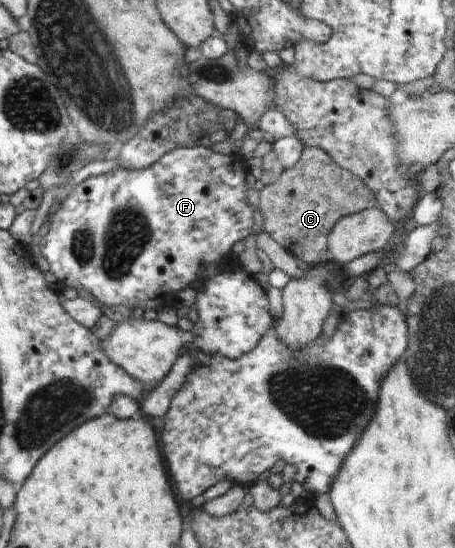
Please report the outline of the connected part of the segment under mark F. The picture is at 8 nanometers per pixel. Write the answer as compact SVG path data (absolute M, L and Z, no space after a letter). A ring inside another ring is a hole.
M205 146L195 147L178 147L167 152L158 162L151 167L142 170L129 170L125 167L119 167L109 173L90 177L82 181L60 205L60 208L51 218L49 233L44 238L39 238L37 243L41 247L41 253L49 262L49 271L55 275L59 281L63 281L68 288L85 289L89 291L95 299L98 299L103 305L112 307L114 305L127 305L127 307L139 307L143 311L154 309L159 311L168 307L181 308L178 302L177 292L186 287L197 284L196 281L204 277L207 271L213 268L215 263L220 264L222 259L227 257L227 253L232 251L231 248L238 241L243 241L245 237L252 233L253 225L253 209L248 203L246 193L250 186L245 184L245 176L247 168L243 169L243 159L239 155L230 157L216 153Z

